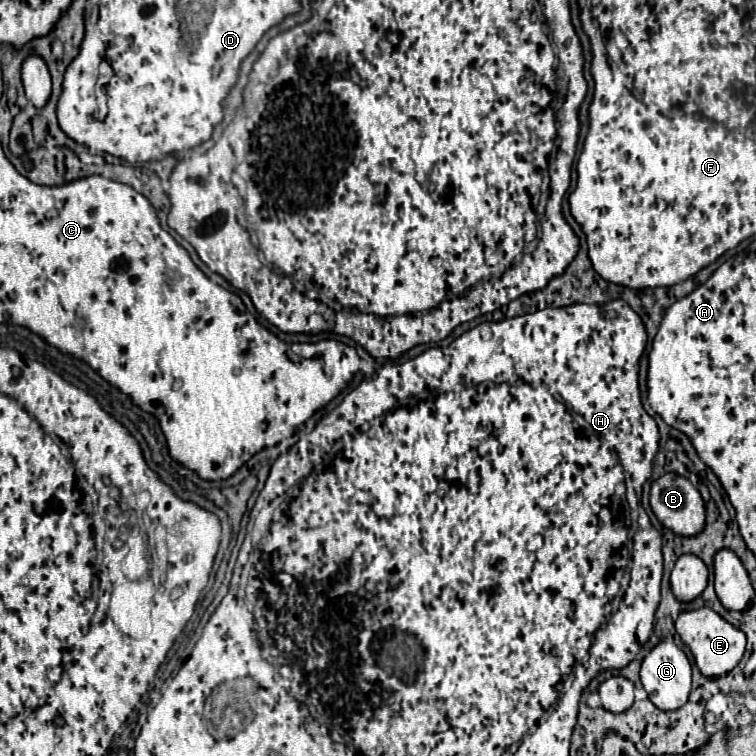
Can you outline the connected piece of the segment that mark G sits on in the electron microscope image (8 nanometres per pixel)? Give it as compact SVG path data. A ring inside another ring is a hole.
M662 640L642 662L642 670L640 670L640 678L642 678L642 686L648 692L650 702L664 710L664 712L672 712L682 708L688 702L688 694L690 694L690 662L688 656L670 640Z

